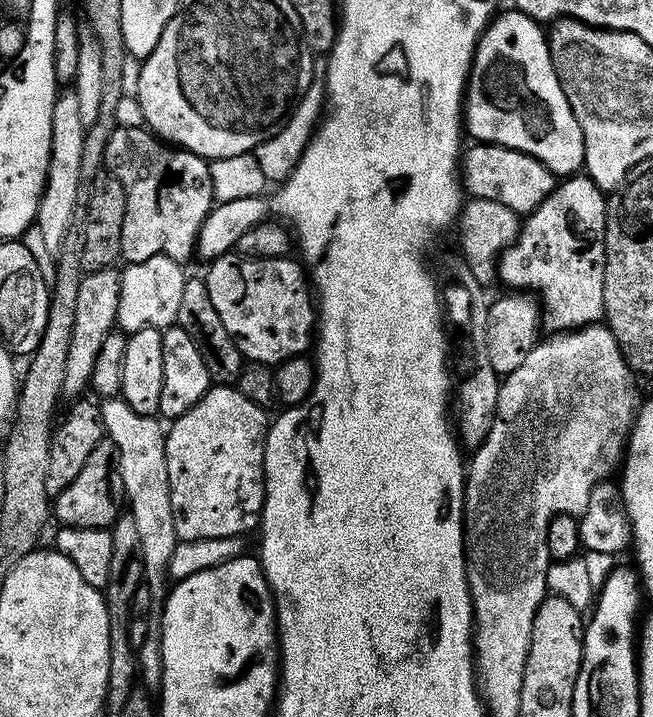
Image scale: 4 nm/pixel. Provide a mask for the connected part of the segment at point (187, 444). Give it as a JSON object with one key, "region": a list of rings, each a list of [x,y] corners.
{"region":[[[213,386],[186,414],[167,425],[164,453],[177,541],[243,537],[259,525],[264,510],[264,443],[270,427],[270,416],[264,412],[236,387]]]}

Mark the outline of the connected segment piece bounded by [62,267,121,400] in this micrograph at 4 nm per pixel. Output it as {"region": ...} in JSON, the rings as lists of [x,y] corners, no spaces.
{"region":[[[115,267],[102,271],[85,273],[79,282],[78,296],[75,298],[73,337],[70,338],[69,357],[66,358],[66,371],[63,378],[62,394],[67,399],[81,397],[91,383],[94,361],[98,358],[99,347],[106,334],[115,329],[118,294],[120,288],[120,272]]]}

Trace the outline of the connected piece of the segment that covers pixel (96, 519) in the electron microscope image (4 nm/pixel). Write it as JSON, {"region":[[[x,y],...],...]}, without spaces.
{"region":[[[104,439],[94,446],[90,458],[82,466],[82,471],[74,477],[74,482],[54,498],[54,516],[66,528],[107,528],[111,529],[122,515],[122,505],[126,497],[120,473],[120,455],[114,442]]]}

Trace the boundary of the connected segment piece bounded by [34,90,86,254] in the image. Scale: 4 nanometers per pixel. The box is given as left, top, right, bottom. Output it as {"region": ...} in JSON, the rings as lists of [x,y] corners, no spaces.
{"region":[[[64,90],[57,95],[54,102],[54,114],[50,118],[50,166],[48,177],[44,183],[44,192],[40,195],[40,205],[36,211],[34,225],[42,230],[43,241],[49,254],[55,253],[66,238],[66,230],[70,230],[70,218],[74,218],[74,206],[82,200],[82,142],[86,125],[78,114],[78,94],[74,90]]]}

